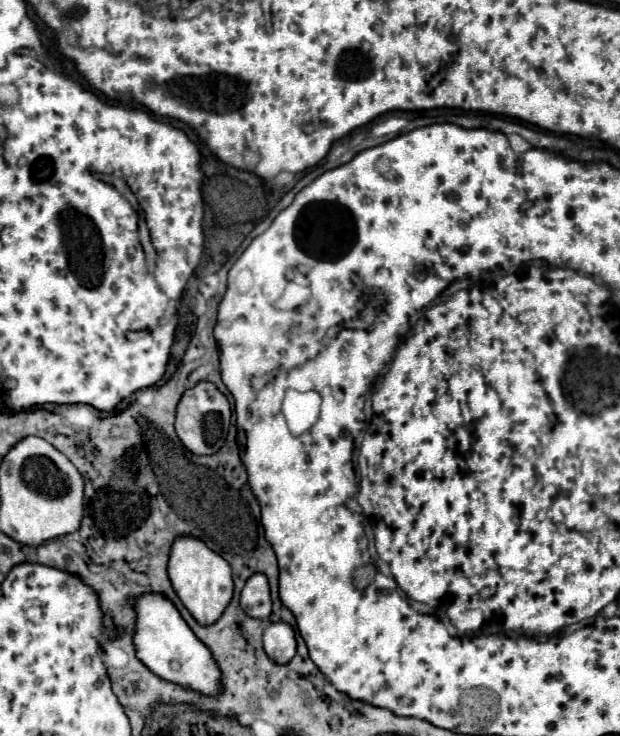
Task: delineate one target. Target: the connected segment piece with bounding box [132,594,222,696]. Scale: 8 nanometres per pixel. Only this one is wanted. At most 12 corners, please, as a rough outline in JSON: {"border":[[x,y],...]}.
{"border":[[160,594],[132,600],[138,660],[204,696],[222,692],[212,652]]}

